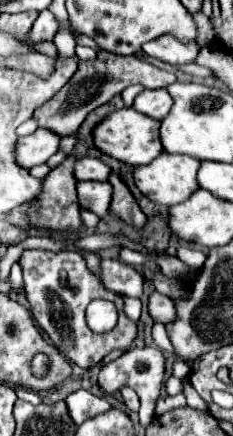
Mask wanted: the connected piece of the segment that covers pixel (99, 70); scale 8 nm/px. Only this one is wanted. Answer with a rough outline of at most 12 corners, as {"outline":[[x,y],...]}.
{"outline":[[98,52],[44,106],[38,128],[72,136],[126,86],[168,88],[170,70]]}

